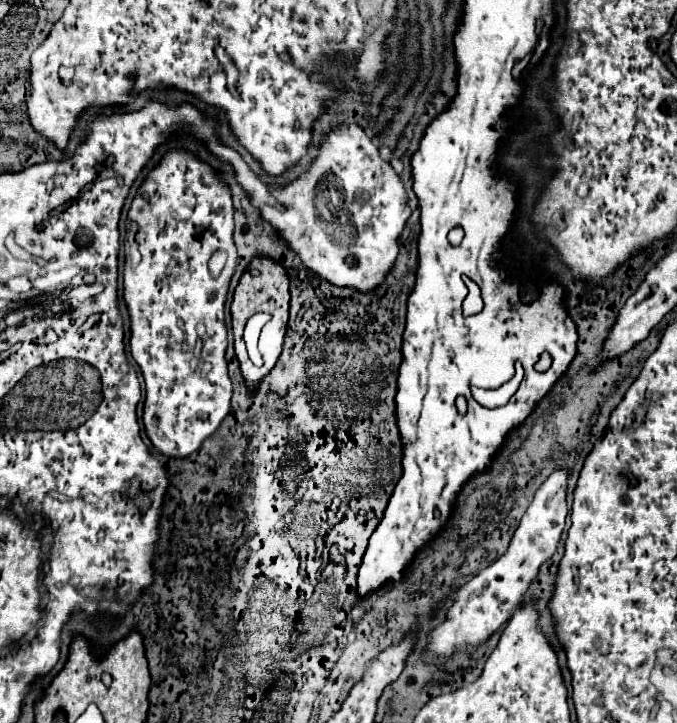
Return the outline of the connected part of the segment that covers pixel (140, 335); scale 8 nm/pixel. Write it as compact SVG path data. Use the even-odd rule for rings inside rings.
M171 149L163 161L149 173L149 177L145 179L143 187L141 187L141 199L133 201L133 207L129 211L129 219L135 221L139 225L137 231L137 247L141 253L141 261L137 265L125 265L125 287L123 287L123 297L129 309L129 317L131 317L131 355L133 359L139 363L141 371L143 371L143 379L145 379L145 407L143 407L143 425L145 425L145 433L151 439L151 443L169 457L187 457L193 451L197 451L201 447L201 443L221 425L221 421L225 419L225 415L229 413L231 407L231 379L227 375L227 361L225 361L225 349L227 349L227 327L225 327L225 299L227 299L227 291L229 291L229 283L231 277L235 273L237 267L237 249L233 245L233 203L231 203L231 193L229 189L223 185L221 177L205 163L201 163L193 153L183 151L183 149ZM223 249L227 253L227 263L221 271L219 277L211 277L209 273L209 259L215 251Z

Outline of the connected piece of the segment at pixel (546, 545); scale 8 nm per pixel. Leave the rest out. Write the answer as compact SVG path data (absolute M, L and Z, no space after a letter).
M555 469L535 491L535 497L529 509L525 511L507 553L457 591L455 603L449 609L445 623L441 623L429 637L429 645L427 645L429 655L449 659L453 651L465 645L473 645L473 647L481 645L483 641L489 639L489 635L495 629L507 623L507 619L513 615L515 609L521 607L531 581L537 577L541 563L555 553L561 531L565 527L565 517L569 511L567 479L569 479L567 469Z

